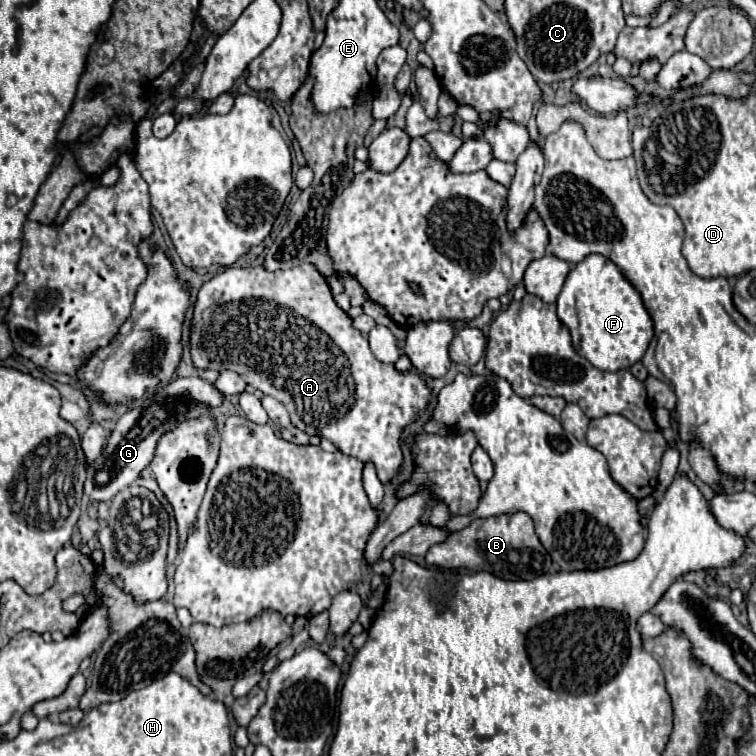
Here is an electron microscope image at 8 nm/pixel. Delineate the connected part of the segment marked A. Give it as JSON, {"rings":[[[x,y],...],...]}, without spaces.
{"rings":[[[307,263],[279,271],[267,271],[263,265],[227,267],[209,279],[199,289],[193,307],[189,353],[195,369],[235,371],[245,383],[281,401],[291,415],[291,423],[307,435],[325,437],[345,455],[357,457],[363,463],[373,461],[381,483],[393,479],[403,463],[401,429],[417,419],[431,397],[429,387],[417,373],[397,373],[393,365],[375,359],[367,339],[333,301],[327,279],[315,265]]]}

